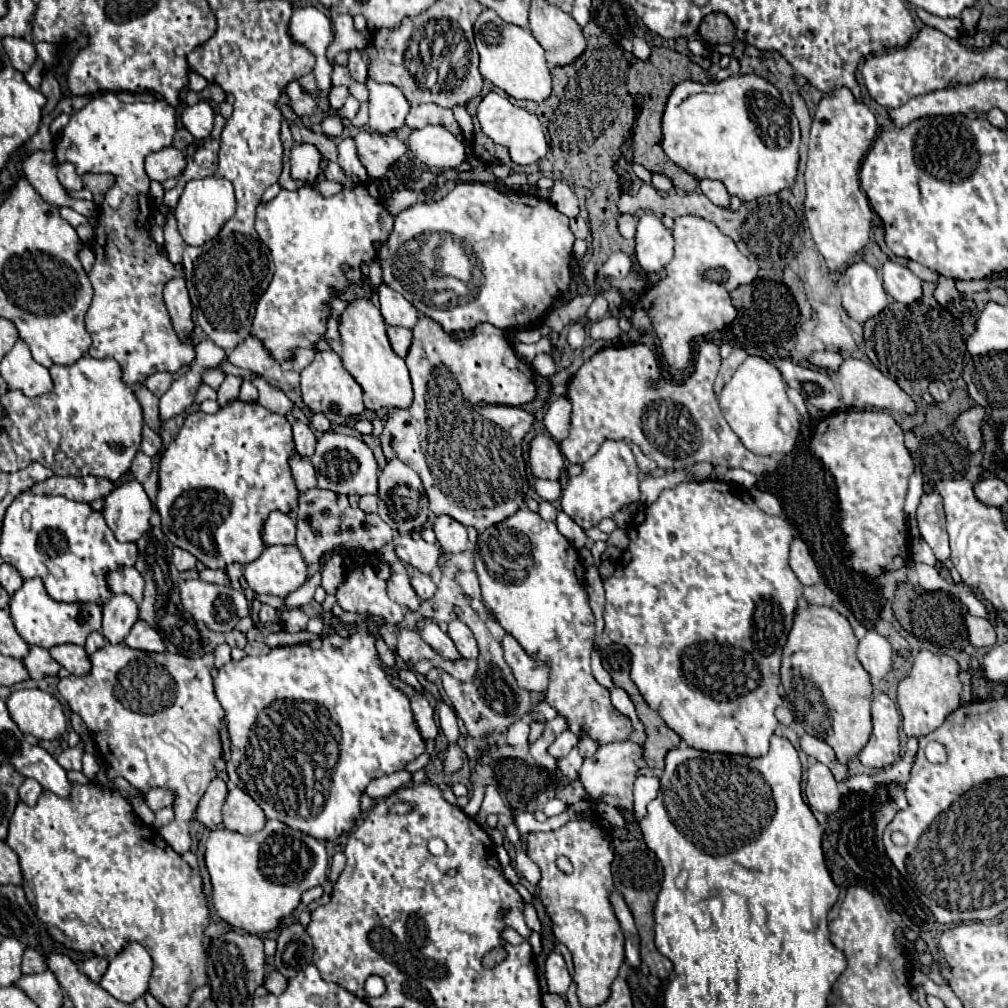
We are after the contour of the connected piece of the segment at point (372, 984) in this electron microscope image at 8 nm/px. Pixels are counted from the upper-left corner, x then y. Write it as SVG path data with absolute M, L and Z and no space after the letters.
M372 975L366 980L364 989L367 998L379 997L383 995L383 993L385 993L386 991L383 979L381 979L381 977L376 975Z

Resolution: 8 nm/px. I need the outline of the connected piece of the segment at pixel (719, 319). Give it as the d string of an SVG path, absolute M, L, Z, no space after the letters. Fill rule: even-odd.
M697 215L677 217L673 225L673 239L675 239L675 257L667 265L667 275L655 287L651 287L647 295L637 303L633 321L635 329L643 333L653 331L657 335L659 349L671 369L685 371L691 363L695 339L705 337L711 331L719 331L735 319L737 311L733 311L729 292L755 281L759 266L756 260L747 259L737 249L735 241L723 235L715 223L705 221L703 217ZM715 268L723 268L728 274L724 287L721 283L703 279L703 273L707 269Z

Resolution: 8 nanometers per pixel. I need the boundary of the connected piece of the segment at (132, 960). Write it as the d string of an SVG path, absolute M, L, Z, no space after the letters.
M129 941L121 953L109 961L109 969L99 985L123 1003L143 997L151 977L153 961L143 945Z

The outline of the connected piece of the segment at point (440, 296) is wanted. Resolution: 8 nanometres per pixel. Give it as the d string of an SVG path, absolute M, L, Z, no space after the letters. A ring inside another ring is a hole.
M479 181L457 183L455 189L441 201L415 203L395 217L393 231L387 239L387 257L383 259L383 281L391 289L399 291L407 301L411 301L419 309L419 313L435 319L447 333L469 331L473 329L473 325L483 321L499 329L513 329L521 325L525 327L529 325L529 321L523 321L523 309L549 309L553 299L561 291L567 291L567 285L571 281L569 263L573 255L573 241L575 235L569 229L569 219L559 213L549 201L533 195L505 195ZM437 235L449 235L451 239L459 241L467 249L471 263L477 267L477 271L471 271L473 275L467 283L469 293L463 297L455 295L455 291L451 289L437 291L427 287L427 275L439 267L435 249L439 247L441 239L437 239Z

